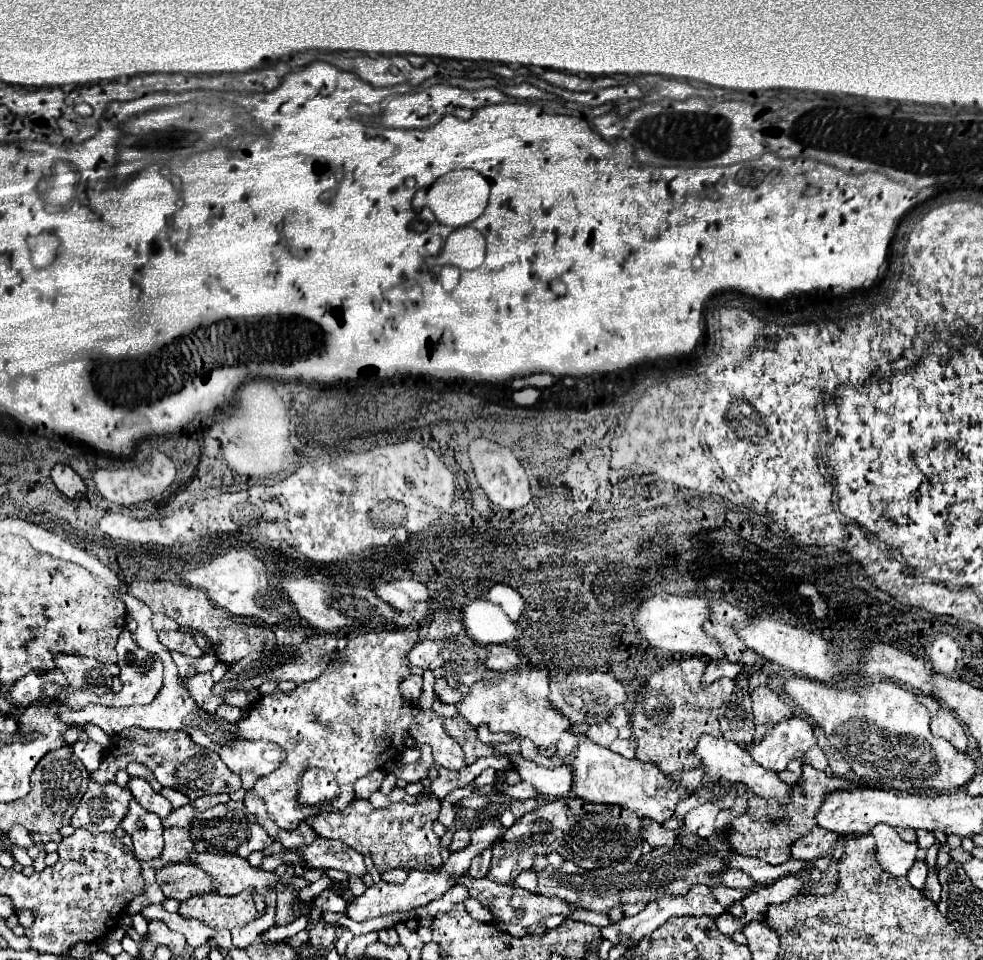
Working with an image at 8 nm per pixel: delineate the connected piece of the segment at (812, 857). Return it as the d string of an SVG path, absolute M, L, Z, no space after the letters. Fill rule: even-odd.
M815 826L805 838L801 838L801 842L795 842L795 846L791 846L791 854L793 858L815 862L821 856L829 856L837 840L839 840L839 834L823 830L821 826Z

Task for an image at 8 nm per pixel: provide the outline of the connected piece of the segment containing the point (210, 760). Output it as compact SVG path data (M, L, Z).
M132 726L129 730L123 730L119 734L111 736L111 746L105 750L99 770L91 772L91 778L97 784L115 782L113 772L125 770L129 762L139 762L139 764L149 766L153 770L155 778L165 788L173 788L191 800L197 800L205 794L221 794L221 792L231 794L241 788L241 778L237 774L233 774L215 752L211 752L203 746L197 746L181 730L145 730Z

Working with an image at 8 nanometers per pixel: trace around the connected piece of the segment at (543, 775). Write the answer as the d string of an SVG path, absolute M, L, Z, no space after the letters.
M517 741L493 744L493 747L497 754L506 754L517 768L517 772L521 774L521 780L533 784L543 796L551 796L551 798L569 796L573 788L573 772L569 766L549 770L531 760L525 760L520 755L520 745Z

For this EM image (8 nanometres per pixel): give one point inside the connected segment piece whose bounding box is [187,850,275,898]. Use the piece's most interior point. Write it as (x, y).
(231, 874)

